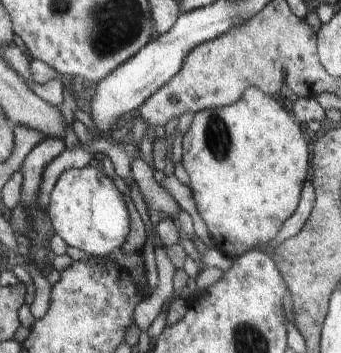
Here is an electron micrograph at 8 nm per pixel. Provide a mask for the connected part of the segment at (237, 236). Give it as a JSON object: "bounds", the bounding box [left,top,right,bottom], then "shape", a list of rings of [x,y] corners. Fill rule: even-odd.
{"bounds":[181,87,310,259],"shape":[[[246,87],[245,91],[241,94],[241,97],[235,101],[235,103],[229,104],[228,106],[195,112],[192,115],[188,130],[183,134],[182,149],[181,164],[188,173],[188,178],[190,179],[189,189],[192,193],[196,210],[204,221],[207,231],[209,231],[209,236],[214,243],[214,247],[221,253],[224,253],[227,257],[234,259],[251,248],[258,249],[262,245],[269,243],[269,241],[277,235],[277,231],[279,231],[283,221],[295,213],[295,207],[297,207],[297,201],[299,201],[299,192],[301,191],[303,182],[306,180],[307,166],[309,165],[310,160],[309,153],[307,153],[307,144],[305,144],[301,129],[299,129],[298,123],[296,122],[296,119],[291,116],[291,113],[285,111],[280,101],[264,94],[256,87]]]}

